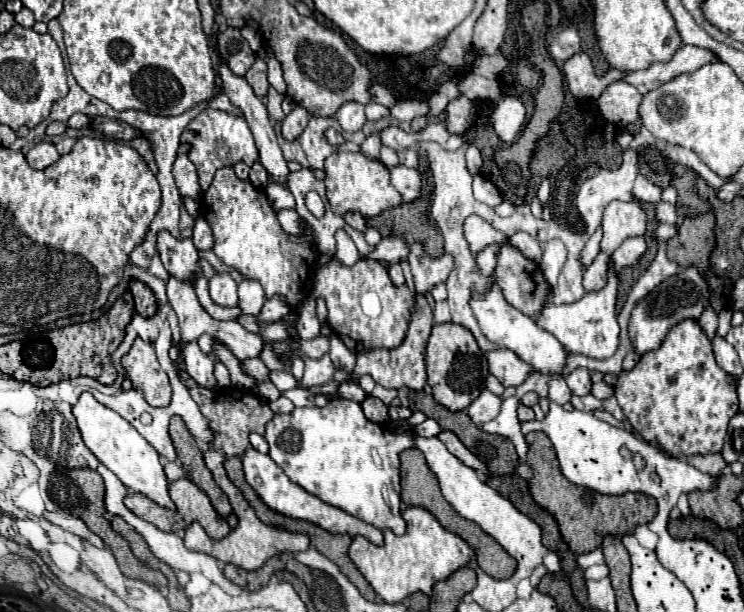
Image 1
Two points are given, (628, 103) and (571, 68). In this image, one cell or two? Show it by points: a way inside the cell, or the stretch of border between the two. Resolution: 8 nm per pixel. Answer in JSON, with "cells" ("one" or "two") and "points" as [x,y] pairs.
{"cells":"two","points":[[595,102],[597,101],[599,95],[603,92],[603,89],[607,85],[613,84],[614,82],[623,79]]}

